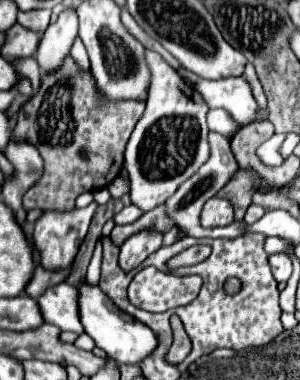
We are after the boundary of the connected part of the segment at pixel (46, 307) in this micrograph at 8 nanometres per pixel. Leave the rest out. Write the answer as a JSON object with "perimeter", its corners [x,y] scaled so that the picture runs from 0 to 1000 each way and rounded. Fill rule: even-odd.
{"perimeter":[[[210,742],[163,758],[163,768],[123,784],[123,800],[137,811],[137,832],[150,847],[183,853],[203,868],[277,879],[257,826],[257,758],[243,758],[237,747]]]}

